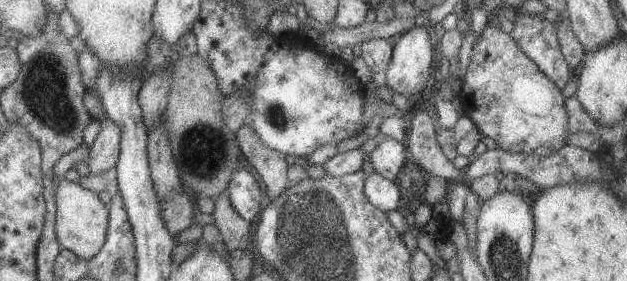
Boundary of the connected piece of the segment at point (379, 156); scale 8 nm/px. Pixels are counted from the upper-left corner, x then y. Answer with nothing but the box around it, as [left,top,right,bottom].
[369,138,408,181]

